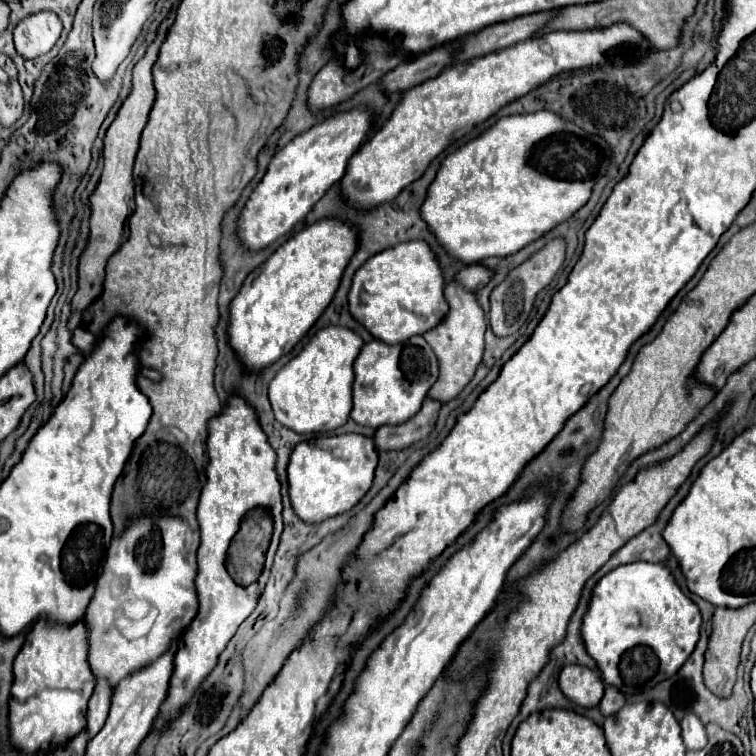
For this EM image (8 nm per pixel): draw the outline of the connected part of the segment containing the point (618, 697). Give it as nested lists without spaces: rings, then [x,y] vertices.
[[[606,686],[604,698],[600,700],[600,710],[602,710],[604,716],[612,716],[612,714],[616,714],[624,706],[624,702],[626,702],[626,698],[624,698],[624,694],[618,688]]]

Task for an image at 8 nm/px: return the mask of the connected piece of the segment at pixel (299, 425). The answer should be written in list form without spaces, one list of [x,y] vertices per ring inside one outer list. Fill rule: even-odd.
[[[326,326],[292,358],[270,382],[270,402],[276,420],[294,432],[334,430],[342,426],[352,410],[352,364],[362,348],[362,338],[344,326]]]

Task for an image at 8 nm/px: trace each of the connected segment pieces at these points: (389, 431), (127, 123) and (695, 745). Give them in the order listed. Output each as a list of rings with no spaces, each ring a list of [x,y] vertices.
[[[426,398],[420,412],[416,412],[416,416],[412,416],[408,422],[400,424],[400,426],[380,426],[374,436],[376,448],[380,452],[382,450],[402,450],[402,448],[426,438],[436,426],[440,406],[442,404],[438,400]]]
[[[178,2],[174,4],[174,8],[170,10],[168,18],[160,24],[158,28],[158,34],[154,38],[154,42],[148,46],[144,58],[134,66],[134,74],[132,74],[132,92],[130,96],[122,102],[118,114],[116,114],[116,120],[110,124],[110,128],[106,130],[106,138],[104,138],[104,172],[102,172],[102,178],[96,186],[96,192],[90,196],[90,202],[92,202],[92,218],[90,218],[90,242],[88,242],[88,248],[84,250],[84,254],[80,256],[80,264],[78,264],[78,292],[72,300],[72,316],[70,316],[70,322],[68,322],[68,328],[70,330],[76,330],[78,324],[80,324],[80,318],[82,318],[82,310],[88,308],[102,292],[102,284],[104,284],[104,268],[106,268],[106,262],[108,258],[122,246],[124,242],[124,222],[128,218],[128,214],[132,212],[132,202],[134,202],[134,178],[132,178],[132,168],[134,168],[134,158],[136,158],[136,152],[138,152],[138,140],[140,140],[140,134],[148,122],[148,114],[152,110],[152,104],[156,100],[156,88],[154,88],[154,80],[152,80],[152,66],[154,66],[154,60],[158,58],[158,50],[160,50],[160,44],[164,42],[166,38],[166,32],[168,32],[168,26],[174,22],[176,18],[176,6]]]
[[[688,712],[688,716],[684,716],[684,720],[680,720],[682,726],[682,738],[688,750],[700,750],[706,744],[706,728],[700,722],[700,718],[692,712]]]

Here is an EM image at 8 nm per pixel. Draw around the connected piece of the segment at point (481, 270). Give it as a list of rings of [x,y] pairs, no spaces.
[[[470,264],[470,266],[466,266],[466,268],[456,276],[456,280],[458,280],[466,290],[476,292],[476,290],[480,290],[482,286],[486,286],[492,276],[494,276],[494,272],[488,270],[486,266],[482,266],[482,264]]]

